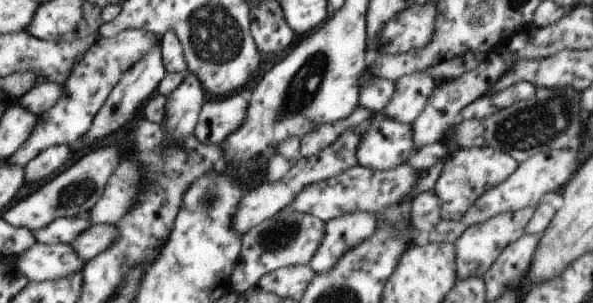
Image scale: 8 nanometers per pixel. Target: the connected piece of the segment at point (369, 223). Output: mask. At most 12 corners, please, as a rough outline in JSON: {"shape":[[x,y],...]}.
{"shape":[[357,212],[326,221],[308,263],[330,272],[343,254],[373,235],[378,216]]}

